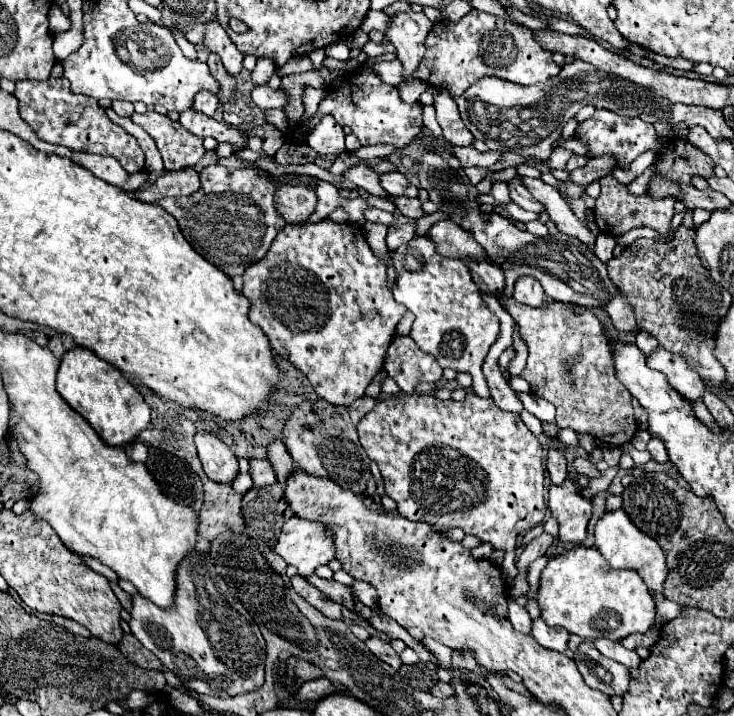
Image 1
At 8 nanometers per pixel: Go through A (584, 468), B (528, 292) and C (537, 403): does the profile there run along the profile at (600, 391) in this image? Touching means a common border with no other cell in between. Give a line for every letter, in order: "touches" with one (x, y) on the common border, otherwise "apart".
A: apart
B: touches (528, 304)
C: touches (548, 401)

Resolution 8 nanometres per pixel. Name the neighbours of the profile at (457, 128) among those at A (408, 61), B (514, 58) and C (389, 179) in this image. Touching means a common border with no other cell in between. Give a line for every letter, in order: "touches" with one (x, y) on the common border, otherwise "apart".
A: apart
B: touches (444, 89)
C: apart

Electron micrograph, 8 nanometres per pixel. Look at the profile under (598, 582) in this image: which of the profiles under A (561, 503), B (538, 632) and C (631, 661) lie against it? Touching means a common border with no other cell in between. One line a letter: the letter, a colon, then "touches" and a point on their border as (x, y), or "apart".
A: touches (573, 545)
B: touches (554, 626)
C: touches (606, 638)

